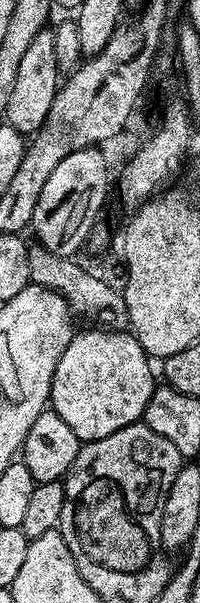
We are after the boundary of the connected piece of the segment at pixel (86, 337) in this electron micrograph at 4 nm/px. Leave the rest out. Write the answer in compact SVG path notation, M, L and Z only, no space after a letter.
M90 328L74 333L51 384L51 409L75 432L82 444L103 440L119 428L140 423L155 389L151 359L132 333L120 329Z

